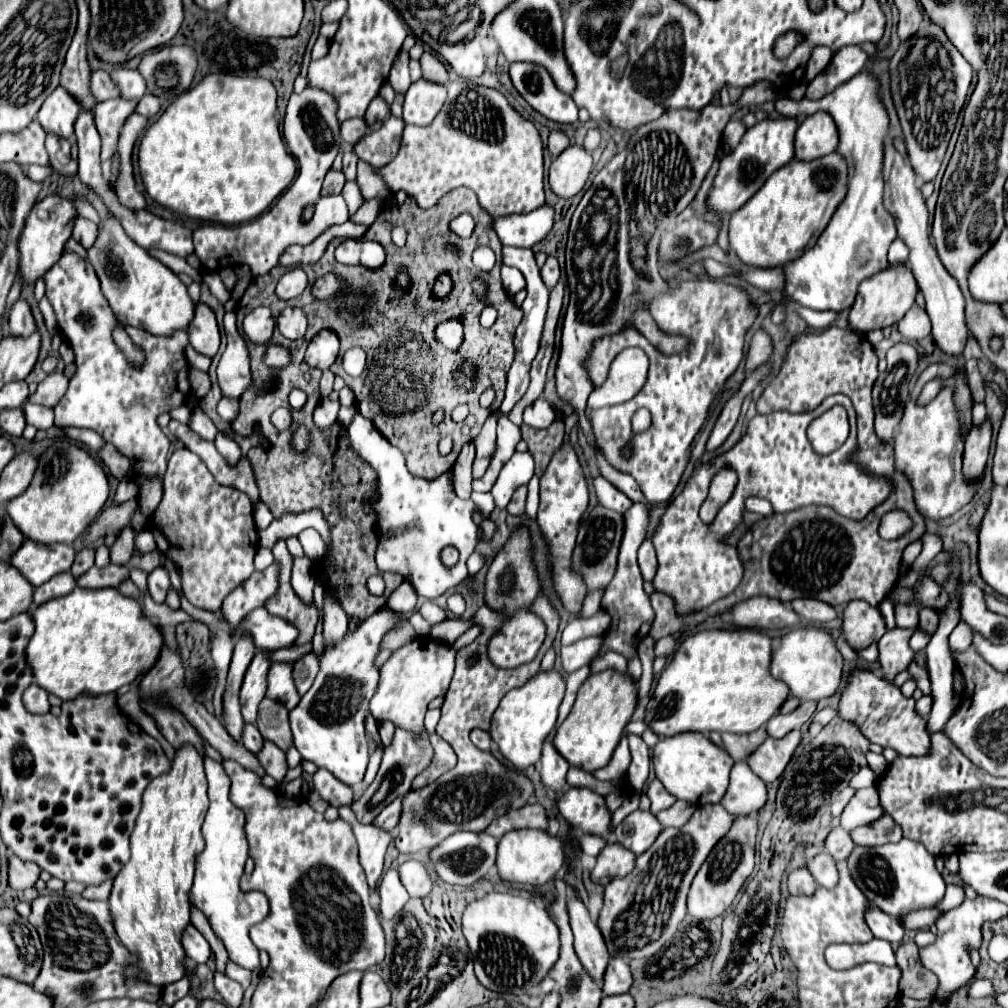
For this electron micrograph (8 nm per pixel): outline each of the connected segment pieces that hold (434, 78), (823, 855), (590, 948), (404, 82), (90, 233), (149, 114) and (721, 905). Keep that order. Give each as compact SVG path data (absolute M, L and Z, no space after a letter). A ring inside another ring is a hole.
M423 52L421 56L421 68L423 68L423 78L435 84L447 84L449 80L449 72L445 68L445 64L433 56L431 52Z
M819 852L811 862L807 862L807 870L813 874L815 882L825 888L833 888L837 884L839 876L837 876L835 860L827 852Z
M577 892L575 898L567 902L567 912L569 912L571 930L575 936L575 952L579 960L595 980L601 980L609 962L609 952L603 942L601 930L597 928L597 922L589 916L587 906L583 904Z
M401 50L390 70L387 81L393 86L396 94L405 94L411 84L409 61L408 52Z
M77 218L77 220L75 220L73 238L75 238L77 242L81 242L85 248L91 248L91 246L93 246L93 240L97 240L97 226L95 226L91 220Z
M145 94L145 96L139 100L139 104L137 104L137 112L143 114L145 118L153 118L159 110L161 110L161 102L159 102L157 96L153 96L153 94Z
M737 816L727 836L715 844L713 852L699 868L689 890L687 908L695 920L711 920L731 906L739 888L749 878L755 866L755 834L757 834L757 820L751 816Z

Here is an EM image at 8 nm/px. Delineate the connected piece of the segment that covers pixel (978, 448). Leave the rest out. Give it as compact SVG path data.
M989 416L985 418L983 424L975 426L971 424L967 442L965 442L965 458L963 458L963 472L969 480L977 480L977 476L983 472L987 456L989 456L989 446L991 446L991 420Z

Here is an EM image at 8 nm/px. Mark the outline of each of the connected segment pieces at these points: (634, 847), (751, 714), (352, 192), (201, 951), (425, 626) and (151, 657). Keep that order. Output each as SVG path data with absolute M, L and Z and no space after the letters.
M635 810L615 828L615 840L633 854L643 854L661 830L659 820L651 812Z
M697 630L689 634L679 650L673 654L673 660L665 666L659 676L659 682L653 690L653 698L647 704L645 722L657 736L675 736L681 732L735 732L749 734L763 724L779 710L779 706L789 696L789 688L775 680L769 674L771 662L771 638L759 630Z
M355 180L345 182L343 198L345 198L345 202L347 202L347 206L349 206L349 212L351 212L351 214L355 214L355 210L365 202L365 198L361 196L361 190L359 190L359 186L357 186L357 182L355 182Z
M189 924L185 928L185 932L181 936L181 944L185 948L185 956L195 964L205 964L211 956L209 942L203 938L203 934L193 924Z
M413 612L413 614L409 616L409 622L411 622L413 630L417 632L417 636L429 636L429 632L431 632L431 624L429 624L419 612Z
M75 586L69 596L49 600L31 612L35 632L25 648L27 664L33 672L33 680L45 692L59 696L61 700L73 700L79 694L109 694L123 684L131 684L141 672L147 672L163 646L159 628L143 614L137 600L119 594L117 588L87 590Z

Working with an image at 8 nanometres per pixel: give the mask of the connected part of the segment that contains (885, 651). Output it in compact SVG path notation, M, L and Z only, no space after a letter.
M893 630L881 636L879 644L879 666L883 680L893 682L899 672L905 672L913 662L913 650L909 648L911 630Z

